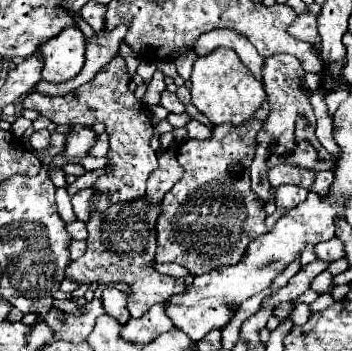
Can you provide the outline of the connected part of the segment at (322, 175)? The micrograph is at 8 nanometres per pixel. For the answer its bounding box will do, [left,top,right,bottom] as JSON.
[310,170,334,196]

